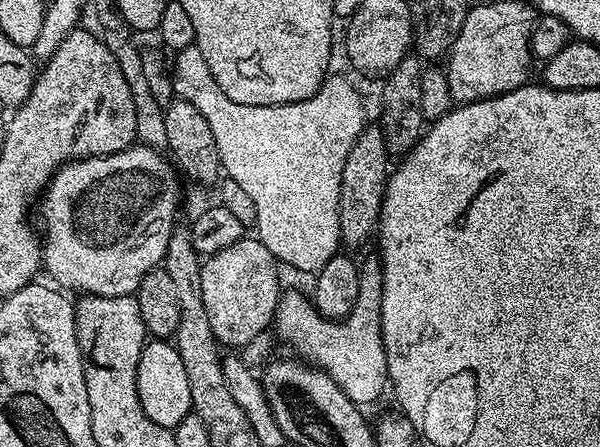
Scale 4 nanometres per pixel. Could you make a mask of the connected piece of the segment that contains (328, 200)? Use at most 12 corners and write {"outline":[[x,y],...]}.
{"outline":[[194,45],[170,63],[277,264],[342,247],[342,169],[364,103],[333,74],[306,101],[238,105]]}

